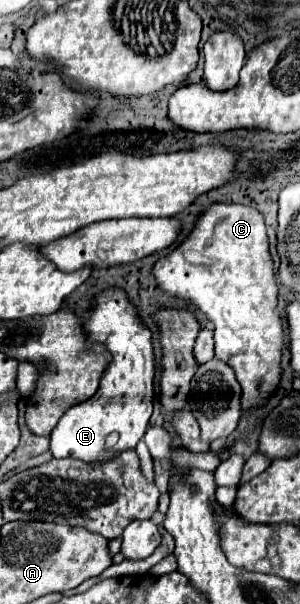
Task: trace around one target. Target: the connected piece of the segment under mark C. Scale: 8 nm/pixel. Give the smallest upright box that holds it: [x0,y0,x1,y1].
[152,204,284,410]

